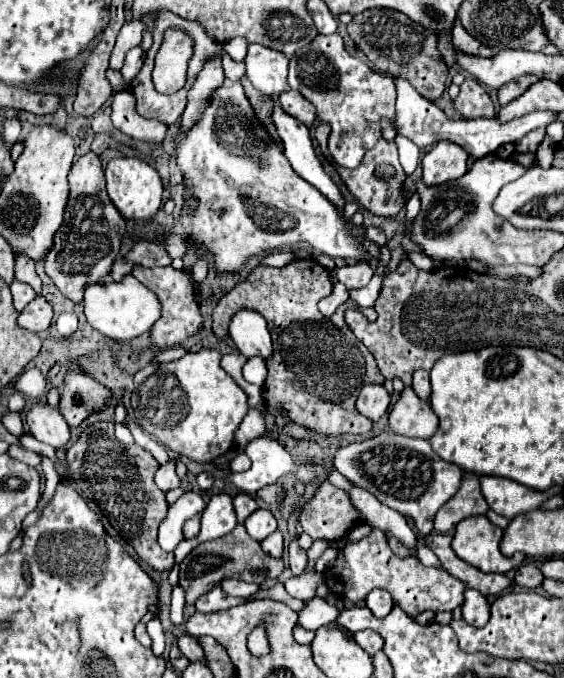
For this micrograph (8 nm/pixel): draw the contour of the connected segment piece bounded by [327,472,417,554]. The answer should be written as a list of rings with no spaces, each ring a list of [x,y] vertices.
[[[331,472],[331,476],[327,480],[333,486],[337,486],[349,494],[353,508],[357,508],[357,512],[365,524],[369,524],[371,528],[379,528],[383,532],[391,532],[393,536],[397,536],[397,540],[401,544],[405,544],[411,550],[411,554],[417,554],[417,538],[411,532],[411,528],[407,526],[403,514],[399,514],[397,510],[379,502],[371,492],[355,486],[351,480],[347,480],[339,472]]]

